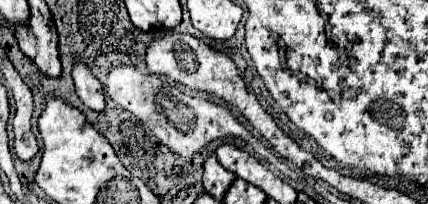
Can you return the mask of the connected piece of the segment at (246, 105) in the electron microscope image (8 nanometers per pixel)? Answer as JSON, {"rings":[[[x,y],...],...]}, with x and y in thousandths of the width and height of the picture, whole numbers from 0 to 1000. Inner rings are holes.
{"rings":[[[397,157],[388,167],[383,186],[374,196],[360,196],[350,225],[346,225],[346,255],[341,255],[341,314],[350,333],[350,353],[360,363],[379,363],[379,373],[393,373],[402,382],[407,402],[425,412],[430,431],[439,441],[458,441],[458,451],[481,451],[486,471],[509,471],[519,480],[528,510],[556,529],[570,578],[607,647],[607,667],[668,784],[678,784],[682,804],[692,804],[696,824],[710,824],[715,843],[752,873],[752,814],[729,814],[729,765],[724,745],[710,745],[687,686],[678,686],[650,618],[645,598],[612,539],[612,520],[603,510],[593,451],[575,422],[575,402],[565,392],[556,333],[547,304],[528,304],[514,324],[514,294],[537,294],[533,275],[495,245],[486,216],[477,216],[472,196],[444,176],[444,167],[411,167],[411,157]]]}

